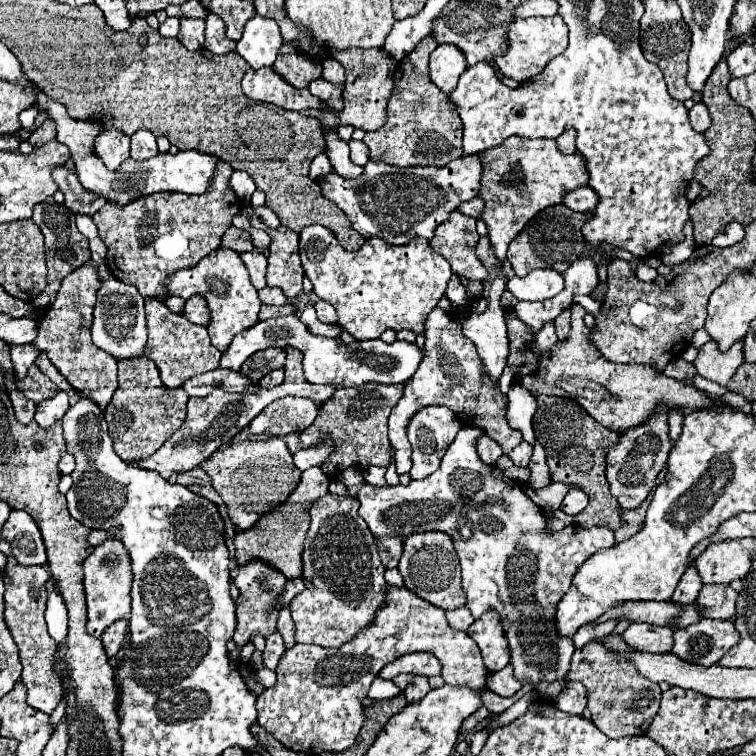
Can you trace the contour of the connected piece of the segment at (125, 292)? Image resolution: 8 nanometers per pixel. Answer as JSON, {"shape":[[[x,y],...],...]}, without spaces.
{"shape":[[[108,278],[102,282],[98,290],[98,300],[94,306],[94,322],[92,322],[92,342],[114,356],[116,360],[124,358],[140,358],[144,356],[146,346],[146,318],[144,318],[144,298],[140,296],[136,286],[124,284],[118,278]]]}

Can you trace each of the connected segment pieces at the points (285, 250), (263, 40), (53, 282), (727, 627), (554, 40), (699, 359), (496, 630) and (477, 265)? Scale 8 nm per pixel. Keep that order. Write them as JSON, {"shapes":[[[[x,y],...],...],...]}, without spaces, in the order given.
{"shapes":[[[[245,204],[242,208],[240,214],[244,215],[252,226],[263,229],[272,236],[268,248],[270,256],[266,272],[268,286],[282,288],[286,296],[296,298],[302,292],[302,278],[304,278],[304,270],[300,266],[300,256],[298,256],[298,234],[286,226],[270,230],[251,212],[249,204]]],[[[252,18],[238,40],[236,52],[252,68],[264,68],[274,64],[282,42],[284,40],[278,24],[264,24],[264,18]]],[[[48,200],[48,202],[40,202],[34,206],[34,216],[32,220],[40,226],[42,234],[44,234],[44,244],[46,244],[46,262],[48,262],[48,286],[44,292],[40,292],[36,298],[34,298],[34,306],[36,308],[48,308],[54,298],[56,298],[56,292],[64,280],[64,276],[68,276],[70,272],[74,272],[76,268],[84,266],[90,262],[90,248],[88,248],[88,238],[82,236],[76,228],[76,222],[74,222],[74,214],[64,206],[64,204],[58,204],[54,200]]],[[[702,618],[698,624],[692,624],[682,630],[674,630],[674,654],[680,654],[682,660],[694,662],[700,666],[712,666],[716,664],[732,646],[740,642],[740,634],[734,626],[734,620],[712,620],[712,618]]],[[[560,16],[526,18],[526,20],[520,18],[520,20],[514,20],[510,24],[508,40],[510,40],[510,46],[508,46],[506,56],[494,58],[494,62],[498,64],[498,70],[504,76],[508,76],[512,80],[518,80],[518,82],[526,82],[532,76],[540,74],[552,58],[556,58],[558,54],[562,54],[566,50],[566,46],[568,46],[568,28],[566,28],[566,24]]],[[[706,342],[694,360],[694,368],[700,376],[706,380],[712,380],[720,386],[728,386],[730,378],[738,370],[738,366],[744,362],[742,356],[742,342],[736,342],[726,354],[720,354],[718,346],[714,342]]],[[[484,614],[478,618],[468,634],[476,640],[480,646],[484,666],[490,674],[502,670],[504,666],[510,664],[510,652],[508,652],[508,642],[502,630],[502,624],[498,622],[498,614]]],[[[456,210],[450,220],[436,228],[434,238],[430,240],[430,248],[450,262],[456,276],[484,282],[488,272],[476,254],[478,240],[480,236],[476,232],[476,220]]]]}

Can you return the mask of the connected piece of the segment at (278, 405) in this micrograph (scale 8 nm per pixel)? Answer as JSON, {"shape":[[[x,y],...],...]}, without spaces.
{"shape":[[[286,396],[268,404],[248,426],[252,434],[286,436],[290,432],[306,430],[318,414],[318,406],[308,398]]]}

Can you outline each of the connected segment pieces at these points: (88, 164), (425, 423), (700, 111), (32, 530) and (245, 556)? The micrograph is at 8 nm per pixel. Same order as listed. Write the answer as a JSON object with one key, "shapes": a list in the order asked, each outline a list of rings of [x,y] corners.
{"shapes":[[[[50,102],[50,106],[46,106],[50,118],[56,122],[56,140],[64,142],[70,148],[74,166],[76,166],[76,174],[82,182],[84,188],[92,190],[98,196],[108,198],[108,202],[118,202],[118,204],[126,204],[134,198],[146,196],[146,194],[154,194],[154,192],[184,192],[184,194],[204,194],[208,184],[212,182],[212,178],[216,176],[216,166],[220,162],[218,156],[214,154],[204,154],[198,150],[186,150],[186,152],[178,152],[176,156],[172,154],[158,154],[154,158],[148,160],[132,160],[128,158],[116,172],[108,170],[104,166],[104,162],[94,154],[94,140],[102,130],[102,124],[99,122],[90,122],[82,120],[74,120],[66,106],[58,104],[58,102]]],[[[426,406],[426,410],[414,414],[414,418],[408,424],[408,440],[412,444],[412,480],[422,480],[440,468],[442,454],[446,454],[452,438],[458,434],[460,428],[460,418],[446,406]]],[[[696,102],[694,108],[690,110],[690,124],[698,132],[704,132],[710,126],[710,114],[704,102]]],[[[12,510],[2,528],[2,538],[6,538],[12,554],[22,566],[46,564],[46,546],[42,534],[36,520],[28,512]]],[[[322,468],[304,470],[298,488],[290,494],[290,498],[286,498],[286,502],[276,506],[276,510],[270,510],[268,514],[264,514],[260,518],[260,522],[256,526],[252,526],[250,530],[238,532],[234,536],[238,566],[246,564],[250,558],[260,558],[262,556],[262,560],[266,560],[274,568],[282,570],[288,576],[288,580],[300,578],[302,576],[304,538],[306,538],[306,532],[310,528],[310,508],[318,498],[322,498],[328,492],[328,486],[330,486],[330,480],[322,472]]]]}

